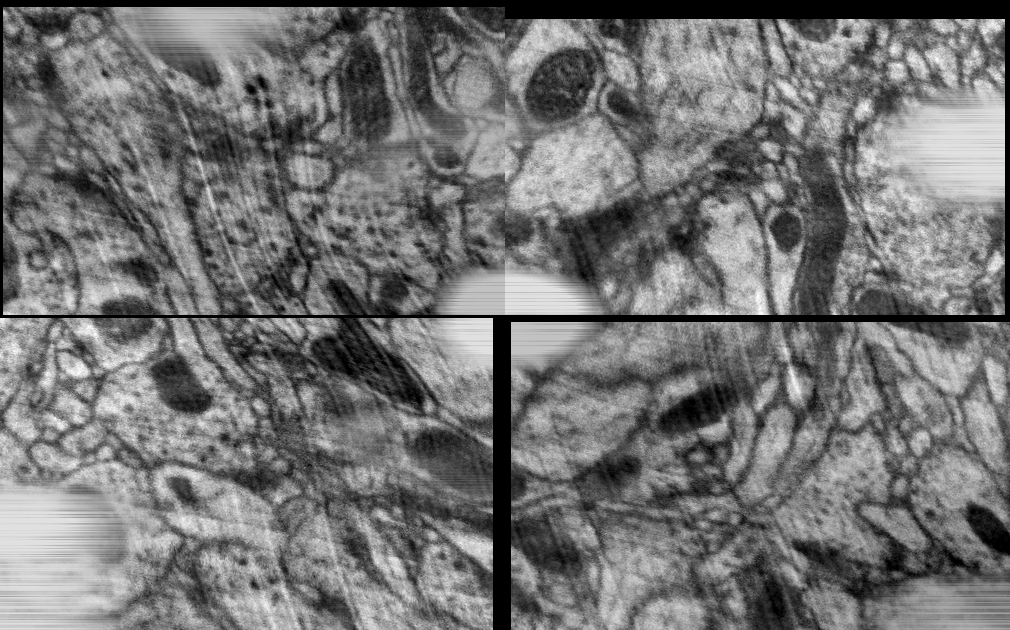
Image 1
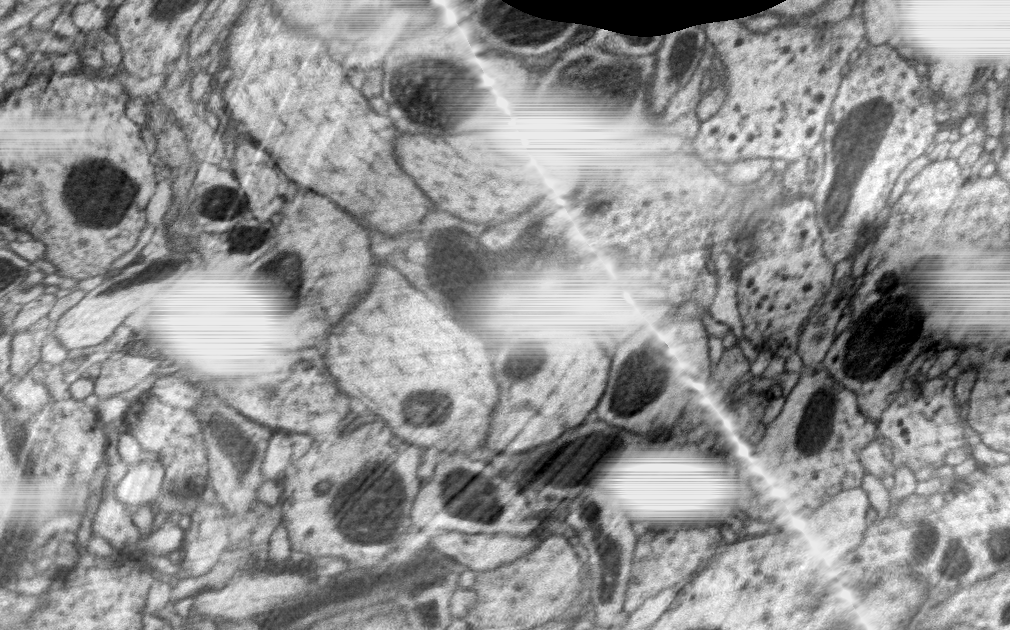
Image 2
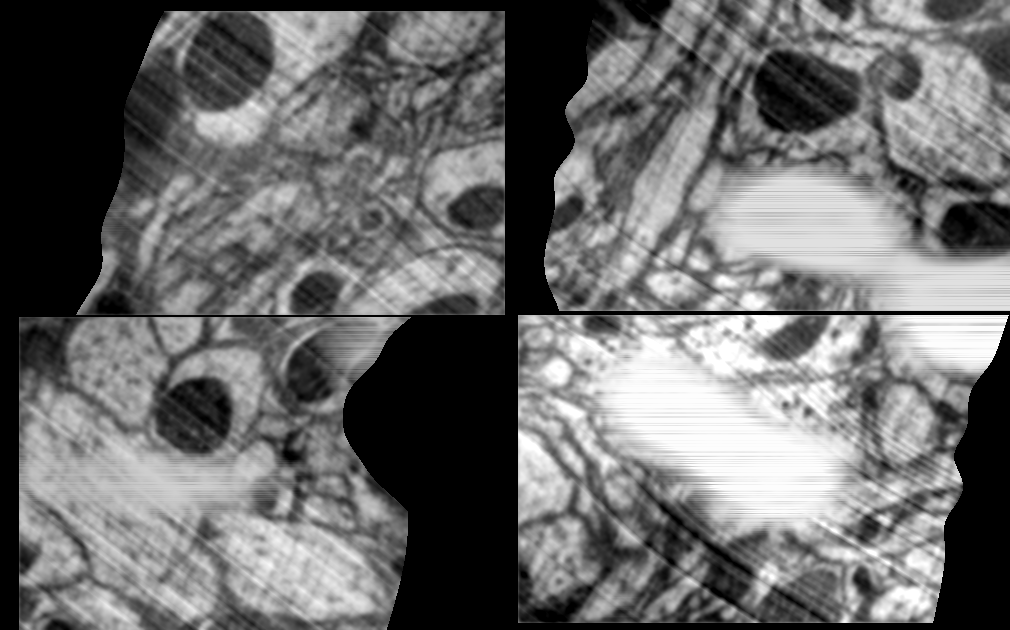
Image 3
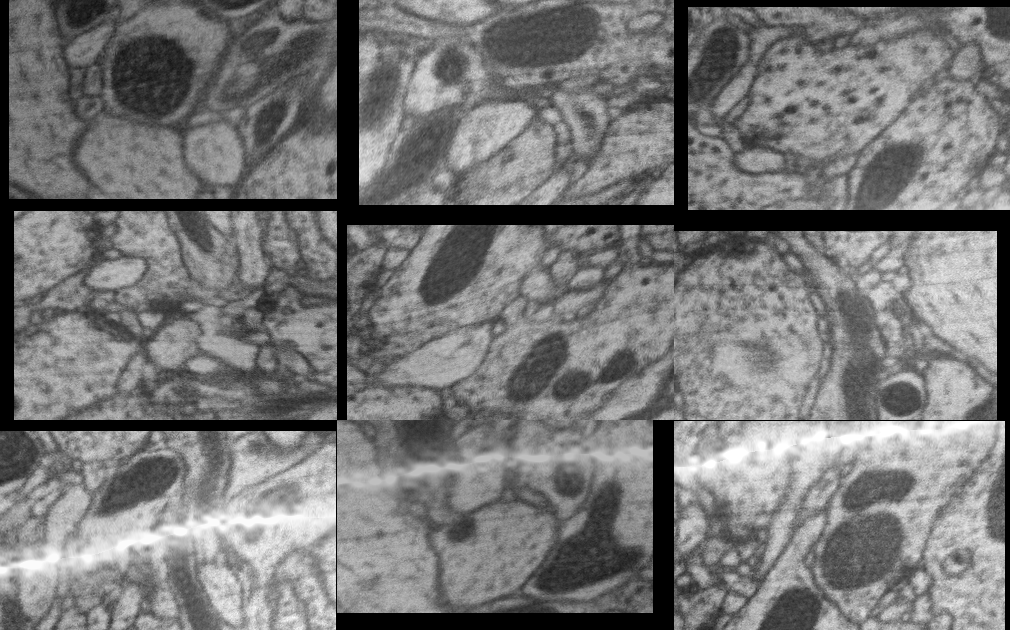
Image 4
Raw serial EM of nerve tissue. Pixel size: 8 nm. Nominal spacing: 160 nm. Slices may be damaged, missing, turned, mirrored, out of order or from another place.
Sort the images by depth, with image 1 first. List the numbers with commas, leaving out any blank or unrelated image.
1, 4, 2, 3

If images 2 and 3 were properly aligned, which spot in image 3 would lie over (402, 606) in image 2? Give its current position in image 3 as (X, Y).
(714, 10)

